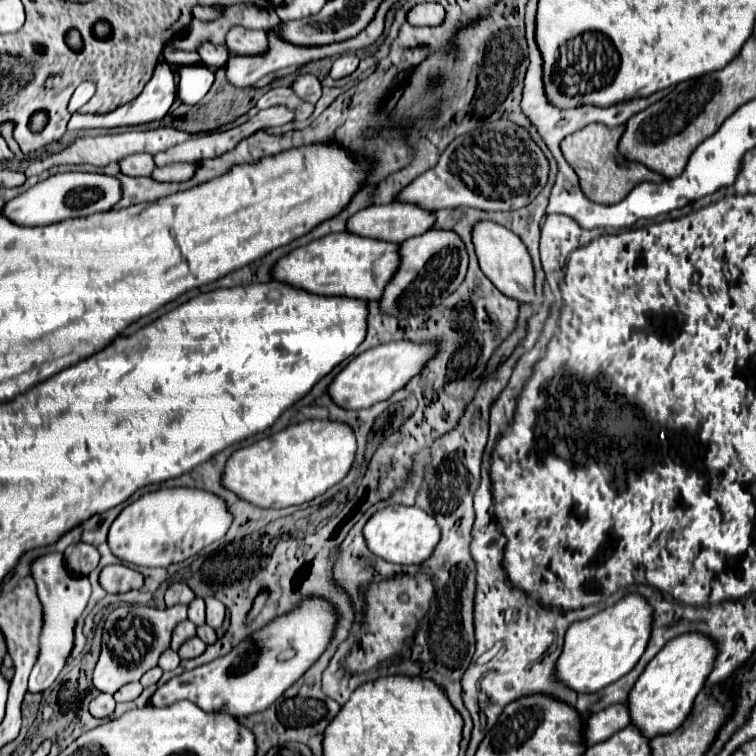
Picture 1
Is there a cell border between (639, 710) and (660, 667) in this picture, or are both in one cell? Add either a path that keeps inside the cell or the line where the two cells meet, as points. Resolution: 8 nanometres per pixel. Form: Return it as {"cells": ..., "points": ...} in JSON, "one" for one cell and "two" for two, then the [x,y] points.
{"cells":"one","points":[[662,694]]}

